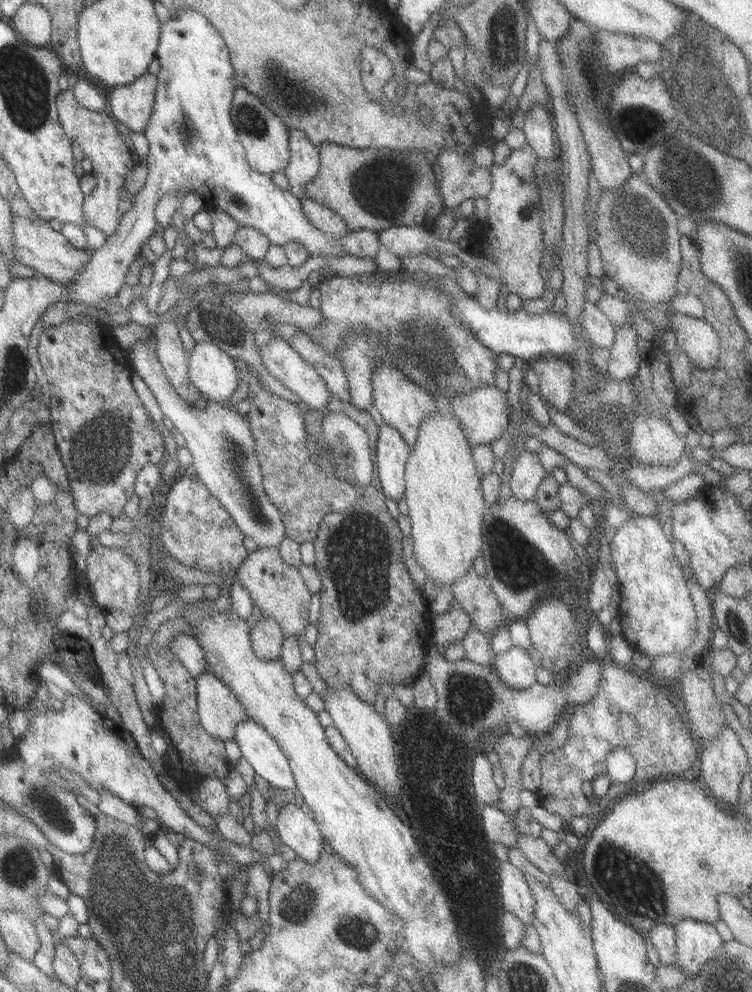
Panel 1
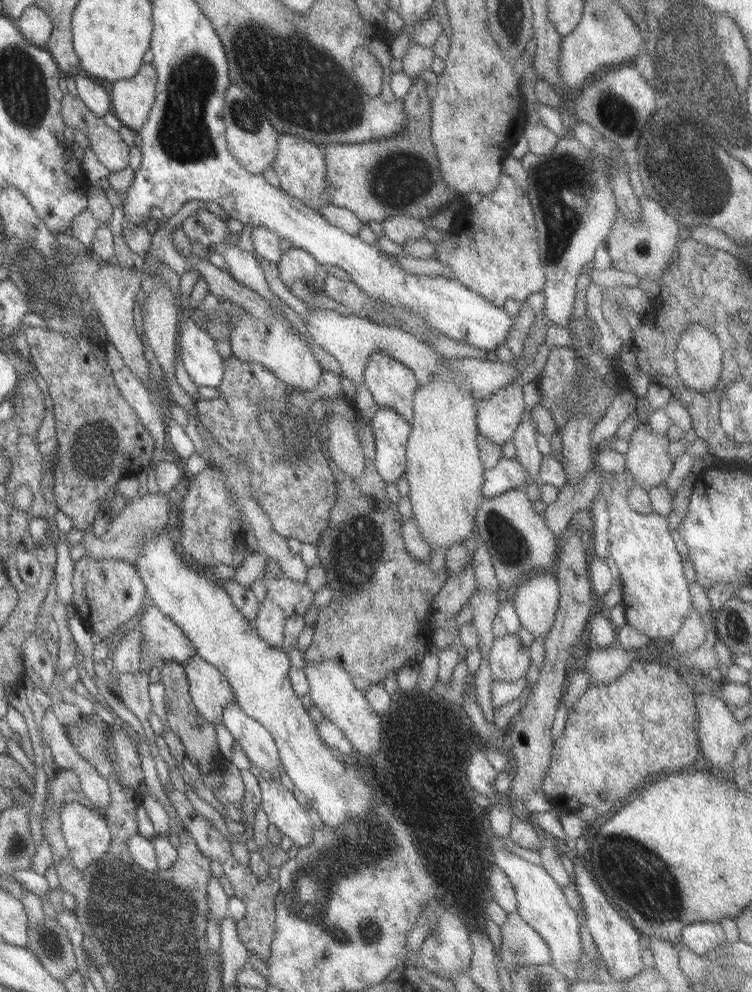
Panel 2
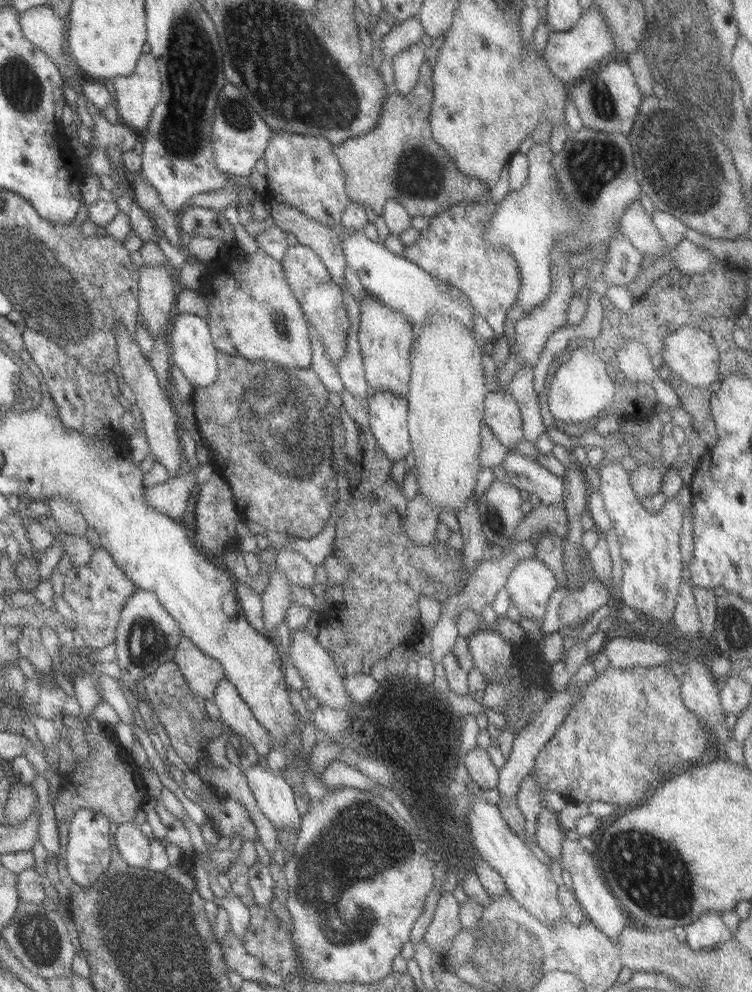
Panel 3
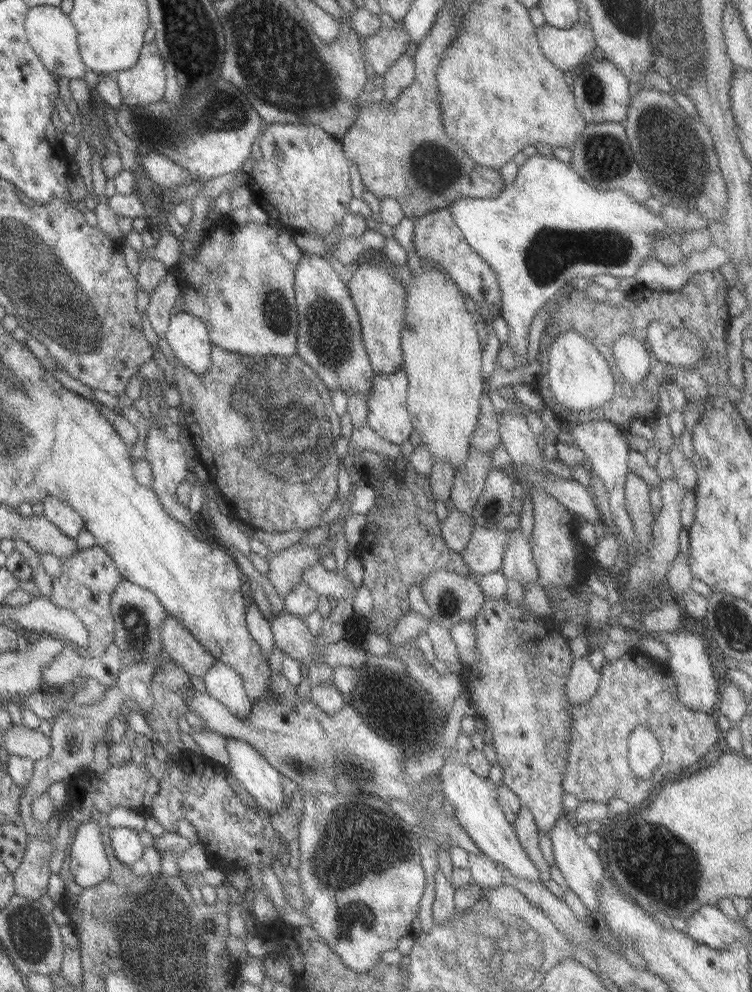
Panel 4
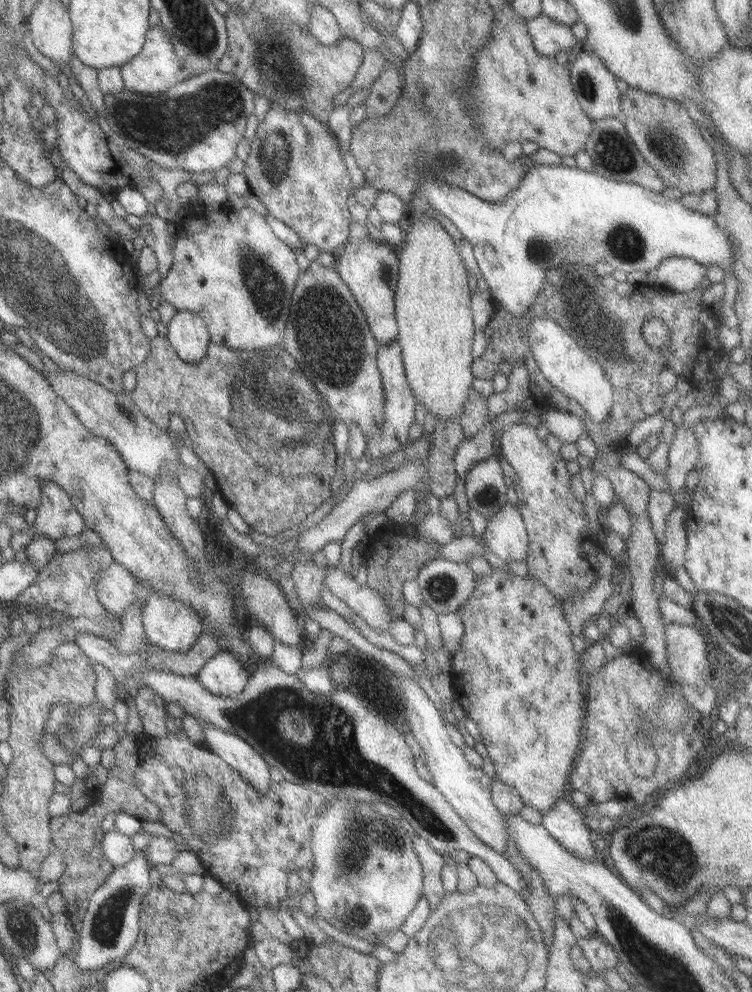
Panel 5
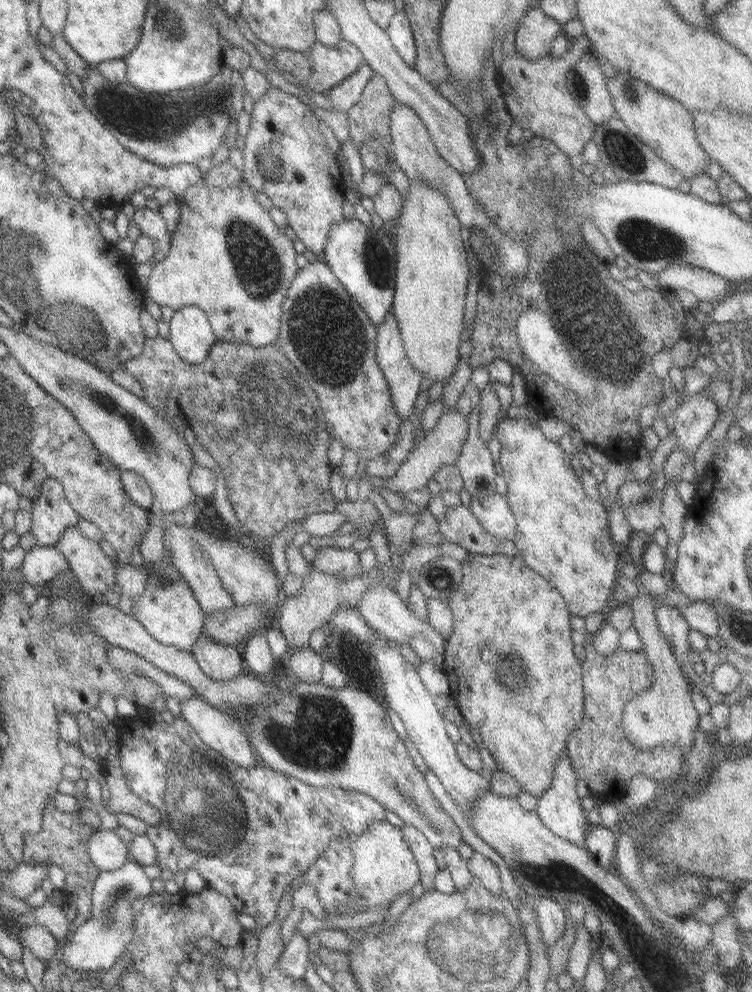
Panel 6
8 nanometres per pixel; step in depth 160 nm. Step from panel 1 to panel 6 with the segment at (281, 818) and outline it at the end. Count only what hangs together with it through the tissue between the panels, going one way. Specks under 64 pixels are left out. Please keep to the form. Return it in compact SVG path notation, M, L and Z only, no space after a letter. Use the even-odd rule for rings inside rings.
M199 696L191 697L187 701L179 701L179 706L181 718L189 724L189 727L194 731L194 734L203 745L207 745L235 766L253 768L256 765L253 750L249 746L247 739L245 739L241 726L235 720L231 719L225 711L213 708Z

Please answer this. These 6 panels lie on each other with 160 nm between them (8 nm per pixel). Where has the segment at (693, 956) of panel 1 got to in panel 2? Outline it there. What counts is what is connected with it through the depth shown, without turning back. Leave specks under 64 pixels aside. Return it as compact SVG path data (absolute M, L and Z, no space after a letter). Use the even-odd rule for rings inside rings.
M703 921L685 925L680 930L680 941L693 954L705 956L708 950L717 948L726 938L718 922Z

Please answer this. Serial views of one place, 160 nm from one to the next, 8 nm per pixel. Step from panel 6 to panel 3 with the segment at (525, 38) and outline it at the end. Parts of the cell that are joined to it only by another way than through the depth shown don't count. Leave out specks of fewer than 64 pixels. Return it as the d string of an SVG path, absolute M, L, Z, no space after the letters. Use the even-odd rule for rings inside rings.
M595 4L589 5L575 24L565 32L549 32L544 49L543 59L548 66L549 72L566 86L579 81L579 76L596 69L602 63L615 56L616 46L610 28L599 7Z

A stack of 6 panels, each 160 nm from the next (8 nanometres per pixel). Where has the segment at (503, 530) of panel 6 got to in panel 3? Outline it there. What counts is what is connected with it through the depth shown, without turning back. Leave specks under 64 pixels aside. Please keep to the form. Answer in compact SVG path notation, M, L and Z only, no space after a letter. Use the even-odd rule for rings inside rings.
M533 556L517 561L507 575L504 589L522 624L532 629L542 621L549 596L558 587L552 570Z

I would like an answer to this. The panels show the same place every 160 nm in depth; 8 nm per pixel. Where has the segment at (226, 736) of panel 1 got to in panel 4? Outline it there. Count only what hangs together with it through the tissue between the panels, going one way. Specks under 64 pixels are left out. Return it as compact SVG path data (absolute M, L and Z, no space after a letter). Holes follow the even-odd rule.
M168 614L160 624L159 636L163 652L169 661L181 668L187 675L202 678L214 659L203 646L185 630L181 623Z

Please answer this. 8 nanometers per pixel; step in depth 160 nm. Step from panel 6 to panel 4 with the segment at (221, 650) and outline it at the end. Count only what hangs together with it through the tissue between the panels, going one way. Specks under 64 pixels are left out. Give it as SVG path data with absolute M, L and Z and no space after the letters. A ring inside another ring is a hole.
M213 662L207 673L203 675L206 694L223 705L233 717L247 719L251 703L243 689L241 678L229 667Z

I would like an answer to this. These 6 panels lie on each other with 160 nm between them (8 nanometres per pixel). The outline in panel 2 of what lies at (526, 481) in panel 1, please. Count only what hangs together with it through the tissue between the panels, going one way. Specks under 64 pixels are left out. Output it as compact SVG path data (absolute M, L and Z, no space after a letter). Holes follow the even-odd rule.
M525 410L510 441L515 449L514 460L521 465L526 478L530 480L528 486L538 484L539 463L541 463L542 456L535 446L536 435L536 426L531 420L530 410Z

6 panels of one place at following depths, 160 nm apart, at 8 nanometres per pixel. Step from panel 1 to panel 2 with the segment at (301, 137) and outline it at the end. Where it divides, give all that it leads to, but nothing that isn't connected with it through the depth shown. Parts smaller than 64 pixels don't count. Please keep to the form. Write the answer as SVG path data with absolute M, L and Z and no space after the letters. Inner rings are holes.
M280 133L276 140L276 153L270 169L279 180L279 190L287 193L287 196L303 202L305 206L309 206L311 210L318 211L321 206L329 205L329 189L327 189L327 181L325 181L325 165L324 165L324 151L317 147L312 142L301 137Z

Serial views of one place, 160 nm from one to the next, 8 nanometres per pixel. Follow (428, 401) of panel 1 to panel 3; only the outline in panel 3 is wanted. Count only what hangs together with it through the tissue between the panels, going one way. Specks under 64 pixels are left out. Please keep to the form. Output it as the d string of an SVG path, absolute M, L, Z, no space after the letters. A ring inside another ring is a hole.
M366 294L359 303L359 328L356 339L362 358L364 379L374 392L392 392L399 398L406 399L410 377L410 347L413 327L403 315L391 311L376 298Z

